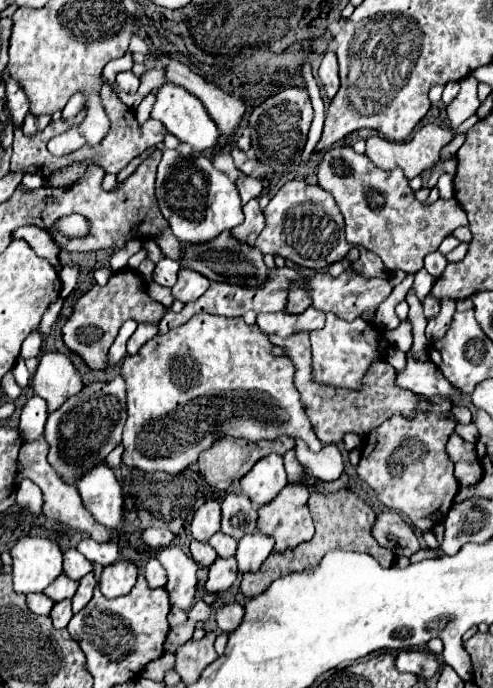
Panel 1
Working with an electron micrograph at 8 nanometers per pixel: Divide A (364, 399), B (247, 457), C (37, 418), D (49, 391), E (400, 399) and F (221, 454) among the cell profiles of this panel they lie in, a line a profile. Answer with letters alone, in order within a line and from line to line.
A E
B F
C
D

